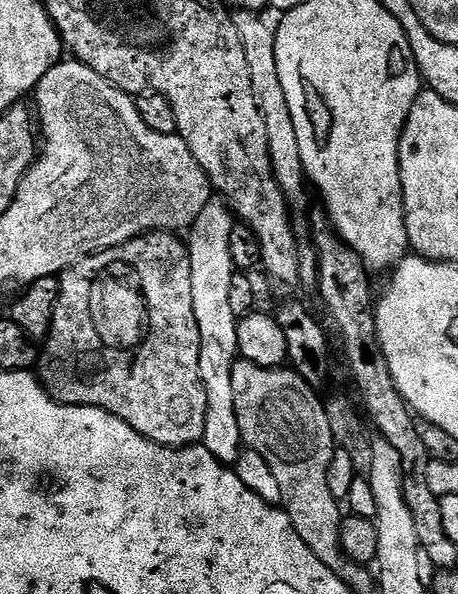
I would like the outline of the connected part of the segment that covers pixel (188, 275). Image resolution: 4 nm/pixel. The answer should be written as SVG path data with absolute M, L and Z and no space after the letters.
M149 232L135 239L119 244L116 248L105 248L101 252L95 253L93 256L80 258L80 260L68 268L66 272L58 277L59 281L59 297L57 298L57 306L53 310L53 318L51 319L51 330L47 333L45 343L41 348L41 355L37 361L37 375L44 388L51 397L61 404L72 404L74 408L100 408L109 414L113 414L117 418L121 418L129 426L133 426L133 430L137 430L137 434L141 434L145 438L149 438L153 442L163 444L166 448L186 448L189 444L197 444L202 441L205 434L205 414L207 413L207 395L203 389L203 383L199 380L199 363L201 362L201 330L197 330L197 318L193 314L193 274L189 266L189 254L187 253L187 245L182 239L178 240L178 235L170 232Z

